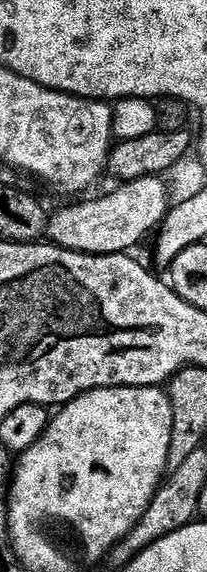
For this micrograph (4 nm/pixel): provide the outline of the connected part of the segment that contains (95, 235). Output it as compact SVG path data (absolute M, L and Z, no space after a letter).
M161 177L141 178L135 182L124 182L115 185L115 190L111 194L106 194L103 198L94 198L91 202L78 200L75 206L66 206L63 210L58 210L49 215L48 218L48 238L51 243L65 250L75 250L81 254L121 254L133 251L133 246L141 238L146 238L155 233L158 227L166 219L168 209L168 196L166 195L166 183Z

